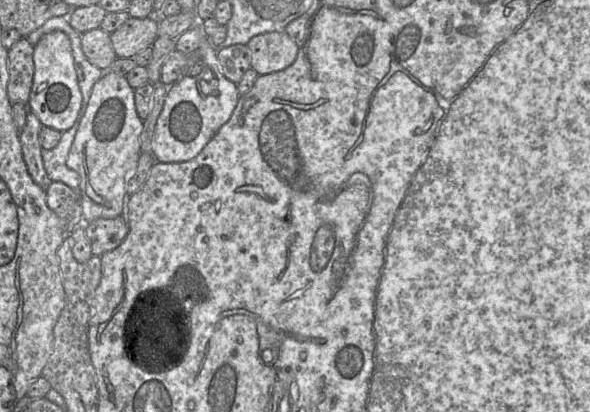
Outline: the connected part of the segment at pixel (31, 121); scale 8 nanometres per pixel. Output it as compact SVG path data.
M28 112L25 126L19 132L19 141L28 173L35 183L46 190L52 181L48 178L42 161L42 148L39 143L41 127L38 118L32 112Z

